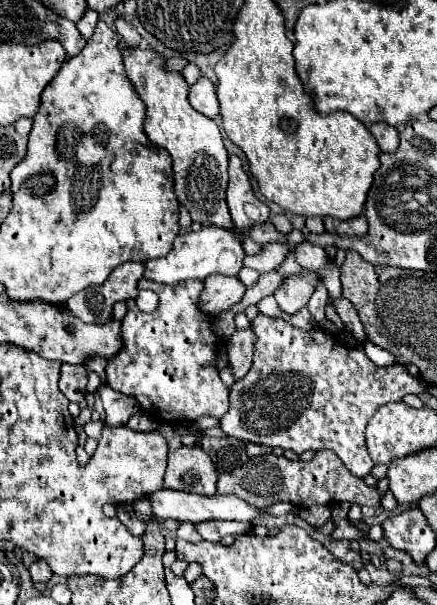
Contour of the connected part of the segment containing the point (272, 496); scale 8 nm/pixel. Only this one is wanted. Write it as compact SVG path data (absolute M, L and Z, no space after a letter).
M319 451L307 463L289 461L273 453L251 457L249 463L245 463L237 471L219 475L217 495L237 495L257 509L267 509L269 505L275 505L279 501L289 501L297 507L331 505L343 501L377 507L381 501L381 493L377 491L377 487L369 487L361 477L351 475L351 471L341 463L341 459L333 451Z

